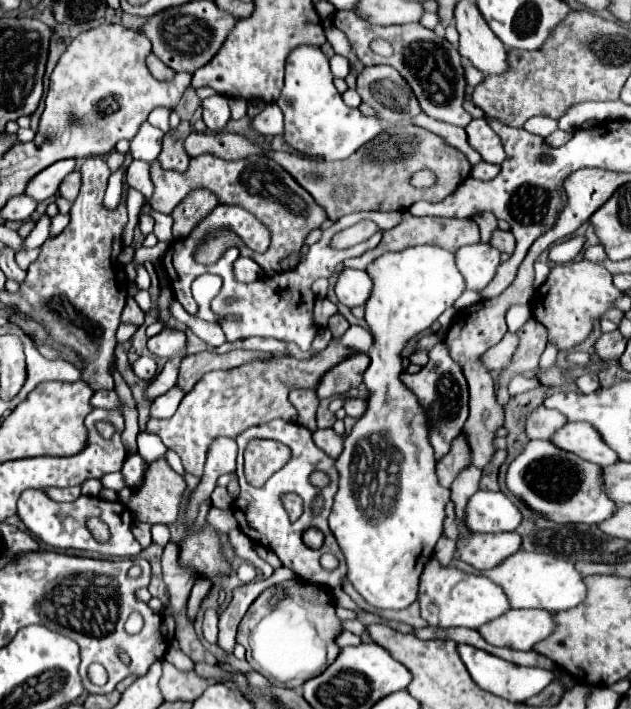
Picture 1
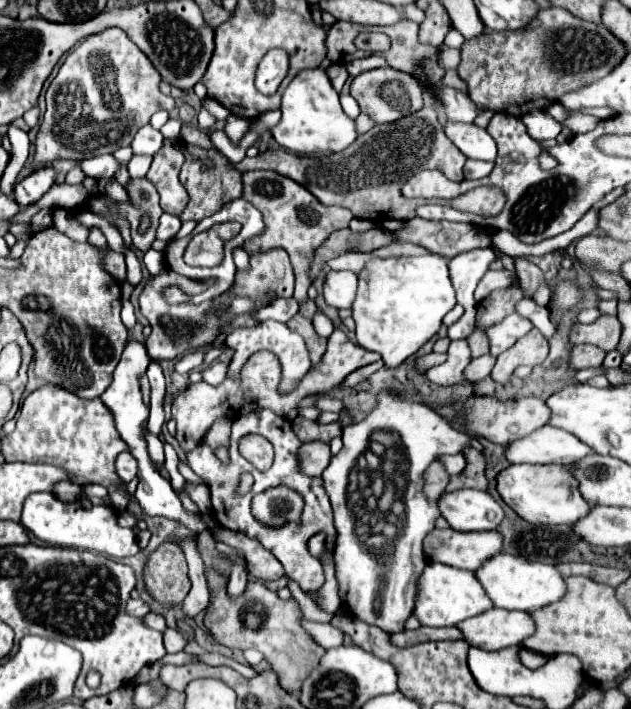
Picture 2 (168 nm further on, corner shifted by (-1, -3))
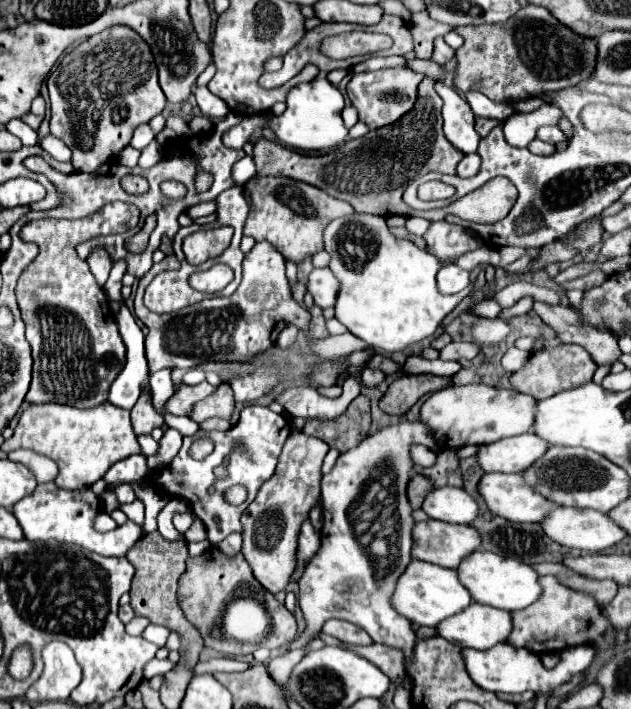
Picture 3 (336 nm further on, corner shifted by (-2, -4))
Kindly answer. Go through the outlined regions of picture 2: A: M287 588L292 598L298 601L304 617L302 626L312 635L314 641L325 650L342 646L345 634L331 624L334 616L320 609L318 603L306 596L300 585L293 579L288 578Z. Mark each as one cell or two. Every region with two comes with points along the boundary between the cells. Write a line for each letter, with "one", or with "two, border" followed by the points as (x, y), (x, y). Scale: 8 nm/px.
A: two, border (304, 618), (317, 622), (330, 624)

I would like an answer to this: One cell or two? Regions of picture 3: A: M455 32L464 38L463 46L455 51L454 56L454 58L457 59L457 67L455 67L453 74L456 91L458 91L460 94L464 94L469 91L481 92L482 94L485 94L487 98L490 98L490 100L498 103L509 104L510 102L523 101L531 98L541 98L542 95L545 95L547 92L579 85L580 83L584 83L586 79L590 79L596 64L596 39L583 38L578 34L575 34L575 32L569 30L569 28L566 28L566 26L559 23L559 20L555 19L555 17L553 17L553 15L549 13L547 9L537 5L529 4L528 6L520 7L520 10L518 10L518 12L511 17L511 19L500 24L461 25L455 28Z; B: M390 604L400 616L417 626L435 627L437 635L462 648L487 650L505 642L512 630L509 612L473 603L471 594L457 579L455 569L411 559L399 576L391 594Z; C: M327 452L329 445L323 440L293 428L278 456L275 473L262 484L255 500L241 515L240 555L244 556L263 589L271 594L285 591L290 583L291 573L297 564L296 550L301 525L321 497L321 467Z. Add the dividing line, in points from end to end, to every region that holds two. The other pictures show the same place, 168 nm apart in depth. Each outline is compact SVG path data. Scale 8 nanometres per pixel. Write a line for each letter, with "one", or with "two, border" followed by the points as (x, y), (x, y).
A: one
B: two, border (472, 603), (452, 615), (433, 626)
C: one

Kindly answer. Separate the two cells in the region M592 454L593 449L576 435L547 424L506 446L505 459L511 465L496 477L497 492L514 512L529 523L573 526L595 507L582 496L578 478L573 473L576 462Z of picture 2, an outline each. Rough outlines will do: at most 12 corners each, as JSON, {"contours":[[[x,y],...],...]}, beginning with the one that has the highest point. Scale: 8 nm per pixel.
{"contours":[[[547,424],[509,443],[511,464],[576,464],[593,449]],[[511,464],[497,492],[532,524],[573,526],[595,507],[575,464]]]}

